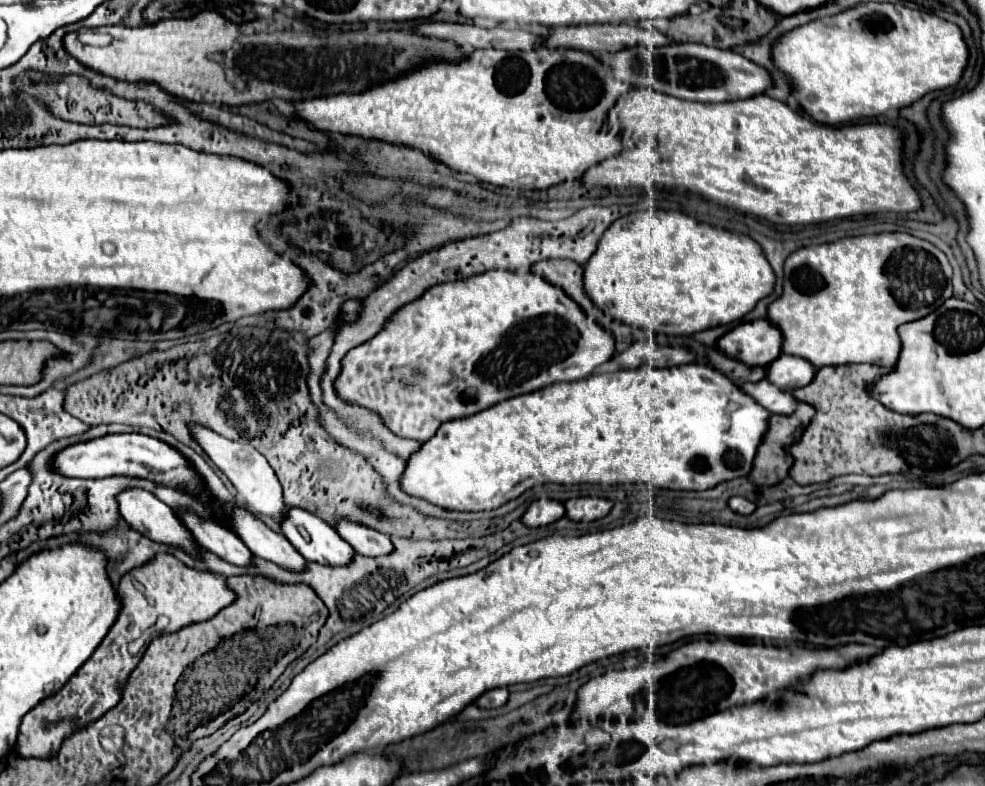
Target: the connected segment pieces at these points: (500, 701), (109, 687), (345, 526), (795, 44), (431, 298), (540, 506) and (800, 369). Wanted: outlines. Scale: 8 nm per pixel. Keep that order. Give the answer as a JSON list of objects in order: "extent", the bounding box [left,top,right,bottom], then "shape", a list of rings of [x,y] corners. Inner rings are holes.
[{"extent":[475,687,507,709],"shape":[[[505,687],[491,689],[475,699],[475,705],[479,709],[497,709],[497,707],[503,707],[505,703],[507,703],[507,689]]]},{"extent":[73,553,235,725],"shape":[[[159,553],[151,563],[123,575],[123,579],[117,587],[117,597],[121,601],[121,611],[117,615],[117,621],[105,635],[103,643],[95,649],[93,657],[73,676],[81,675],[81,679],[87,677],[89,693],[93,693],[91,707],[89,707],[89,711],[85,711],[85,723],[73,723],[73,725],[87,725],[87,723],[99,719],[101,715],[105,715],[111,707],[115,707],[121,701],[121,689],[123,689],[129,673],[139,663],[149,641],[159,637],[159,633],[155,631],[155,621],[159,615],[169,617],[167,633],[179,631],[187,625],[211,619],[213,615],[217,615],[223,607],[227,607],[235,599],[233,593],[225,585],[225,577],[219,577],[219,575],[207,573],[207,571],[189,569],[181,561],[177,561],[175,557],[171,557],[167,553]],[[141,581],[145,581],[145,587],[141,585]],[[141,635],[147,635],[147,641],[141,647],[139,655],[133,659],[127,653],[127,645]],[[91,685],[95,687],[93,691],[91,691]]]},{"extent":[337,521,395,557],"shape":[[[341,521],[337,525],[337,533],[359,553],[367,557],[379,557],[379,555],[391,555],[395,551],[389,537],[365,529],[363,525],[349,525],[349,521]]]},{"extent":[771,3,967,125],"shape":[[[857,3],[837,15],[813,19],[783,33],[771,49],[771,61],[791,79],[791,95],[817,123],[839,125],[861,117],[877,117],[889,109],[901,109],[925,93],[945,89],[961,79],[967,63],[967,47],[957,25],[935,15],[891,3]]]},{"extent":[333,271,615,443],"shape":[[[489,271],[483,275],[473,275],[469,279],[461,279],[461,281],[453,281],[453,283],[441,283],[435,285],[431,289],[427,289],[419,299],[399,307],[383,325],[383,329],[371,337],[369,341],[357,345],[355,349],[351,349],[343,361],[341,361],[341,373],[335,379],[333,387],[339,395],[339,399],[343,399],[345,403],[351,405],[359,405],[365,407],[373,413],[377,413],[385,427],[403,437],[403,439],[413,439],[419,443],[425,443],[427,439],[431,439],[435,435],[435,431],[439,429],[441,423],[449,421],[449,419],[459,419],[459,417],[469,417],[473,413],[479,413],[499,401],[523,395],[523,393],[531,393],[531,391],[539,391],[543,387],[549,387],[553,383],[561,383],[561,381],[573,381],[573,379],[583,379],[587,377],[597,365],[609,361],[615,353],[615,341],[611,337],[611,333],[607,333],[605,329],[601,329],[595,321],[587,321],[587,317],[583,315],[583,311],[557,287],[553,287],[551,283],[547,283],[543,277],[535,275],[535,273],[525,273],[525,275],[515,275],[509,271]]]},{"extent":[521,499,565,529],"shape":[[[539,499],[539,501],[533,501],[533,503],[529,505],[529,509],[527,509],[525,515],[521,517],[521,521],[523,521],[527,527],[535,529],[535,527],[551,525],[551,523],[559,521],[563,515],[565,515],[563,503],[551,501],[551,499]]]},{"extent":[767,355,815,391],"shape":[[[779,355],[769,367],[767,367],[767,381],[777,385],[783,391],[793,391],[797,387],[807,385],[815,375],[813,365],[809,361],[799,357],[785,357]]]}]

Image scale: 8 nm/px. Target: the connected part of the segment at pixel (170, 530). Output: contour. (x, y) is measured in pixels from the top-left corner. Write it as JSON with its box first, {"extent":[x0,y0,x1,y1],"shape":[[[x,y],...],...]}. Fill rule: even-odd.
{"extent":[117,489,199,559],"shape":[[[131,489],[131,491],[121,493],[121,497],[117,497],[117,501],[119,501],[121,517],[129,523],[131,529],[139,531],[141,535],[149,537],[155,543],[163,543],[163,545],[177,547],[177,549],[189,553],[193,559],[199,557],[199,543],[195,541],[193,533],[183,525],[183,521],[173,513],[173,509],[169,509],[157,497],[153,497],[151,493],[145,493],[143,489]]]}

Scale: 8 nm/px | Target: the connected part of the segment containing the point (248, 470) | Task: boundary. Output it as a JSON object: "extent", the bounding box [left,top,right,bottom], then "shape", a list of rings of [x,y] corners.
{"extent":[189,425,287,523],"shape":[[[189,425],[193,437],[199,441],[199,445],[203,447],[203,451],[213,459],[213,463],[229,477],[229,481],[235,485],[237,495],[245,499],[245,503],[249,505],[249,509],[271,517],[275,523],[281,523],[285,519],[287,513],[287,505],[283,501],[283,489],[281,483],[273,471],[273,467],[269,465],[269,461],[265,461],[265,457],[247,443],[239,443],[239,441],[231,441],[225,439],[217,433],[213,433],[211,429],[199,427],[199,425]]]}

